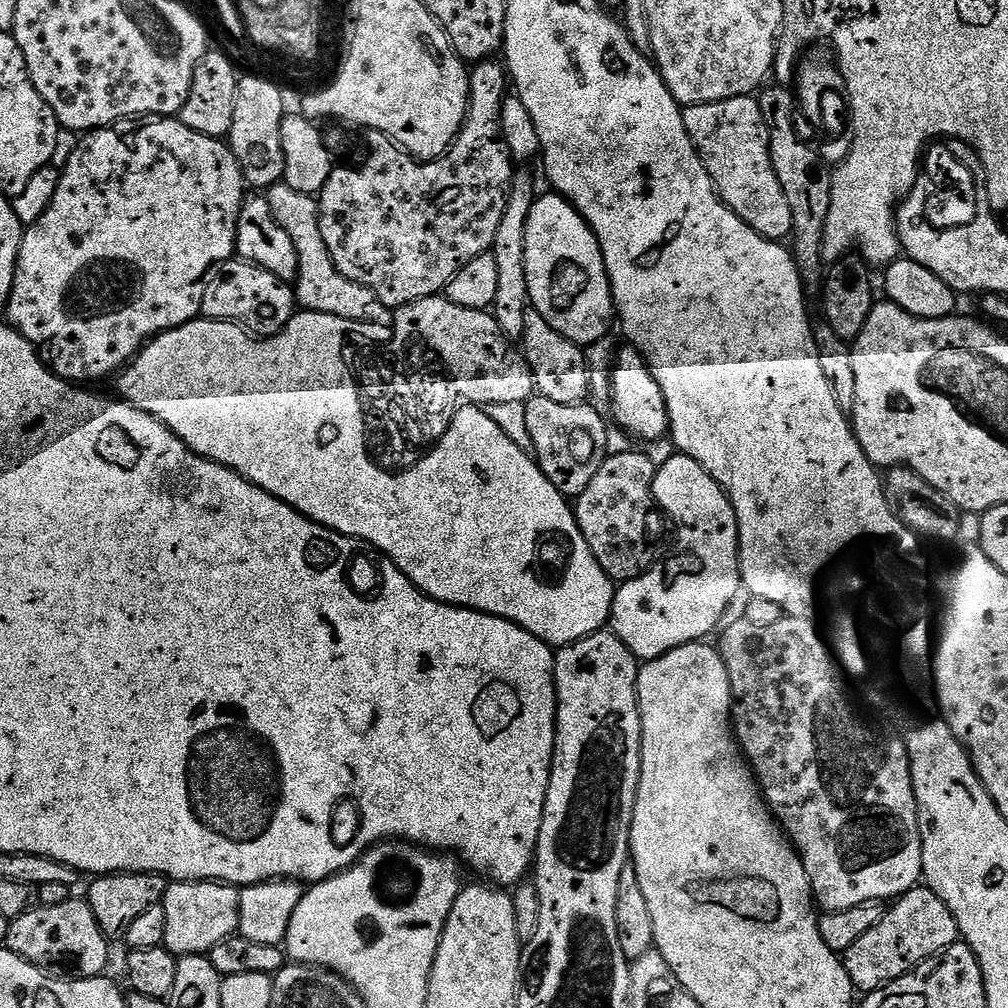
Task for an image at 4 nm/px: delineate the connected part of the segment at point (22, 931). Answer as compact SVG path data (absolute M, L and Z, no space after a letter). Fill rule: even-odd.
M69 898L62 906L37 906L11 921L6 947L38 968L73 980L89 980L105 975L110 941L102 934L87 899Z

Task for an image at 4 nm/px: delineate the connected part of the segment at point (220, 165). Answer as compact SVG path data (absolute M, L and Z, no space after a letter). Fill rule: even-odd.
M156 118L148 123L152 124L130 133L129 136L116 132L115 127L98 128L95 132L87 133L81 139L84 141L69 154L68 161L62 164L54 202L50 202L38 222L25 227L20 243L14 286L8 299L7 323L38 349L47 367L69 382L100 380L111 372L119 373L132 363L137 352L153 336L197 319L201 315L200 307L204 301L204 283L208 273L216 265L233 259L236 250L236 223L246 195L246 181L231 148L223 139L215 140L206 134L190 130L190 126L186 126L178 118Z

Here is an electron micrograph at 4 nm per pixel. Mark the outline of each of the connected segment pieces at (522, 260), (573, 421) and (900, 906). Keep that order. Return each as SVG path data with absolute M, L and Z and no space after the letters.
M517 171L512 178L512 189L508 192L502 222L498 222L498 234L494 234L494 242L490 249L498 266L497 294L494 295L490 311L504 335L513 342L523 337L526 326L524 316L530 311L526 286L526 218L530 218L530 206L535 202L537 195L538 189L532 185L531 174Z
M533 394L526 402L526 426L530 429L530 442L532 443L530 452L534 457L537 466L554 482L558 491L569 498L575 498L590 486L590 481L594 479L594 474L602 466L604 457L609 455L608 448L608 428L604 425L605 417L591 403L583 404L563 404L562 402L550 402L550 398Z
M927 886L910 889L885 911L876 926L870 926L848 952L843 953L844 969L850 974L850 982L857 993L877 992L887 984L914 972L922 961L945 952L961 939L954 914Z

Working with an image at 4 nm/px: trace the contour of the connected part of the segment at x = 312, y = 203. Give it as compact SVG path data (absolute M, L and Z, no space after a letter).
M286 183L272 185L267 189L266 195L270 202L270 210L290 234L290 242L294 242L294 250L298 256L298 270L294 281L294 300L305 312L330 314L334 318L364 322L369 319L368 311L372 304L377 303L376 295L370 288L358 282L350 282L350 278L343 276L334 266L330 258L330 250L326 250L326 242L322 242L320 229L320 206L316 196L307 196L294 190Z

